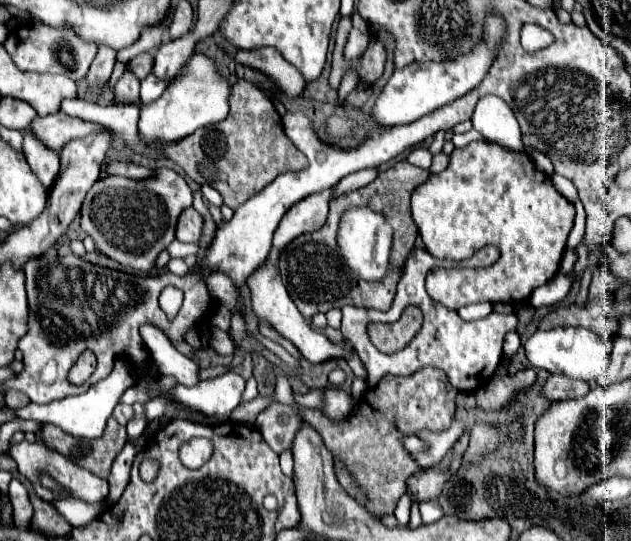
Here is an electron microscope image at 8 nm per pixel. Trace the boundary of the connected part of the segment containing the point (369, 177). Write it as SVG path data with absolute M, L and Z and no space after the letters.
M375 167L355 171L355 173L347 175L347 177L343 177L343 179L335 185L337 195L343 195L343 193L349 193L349 191L355 191L355 189L359 189L359 187L371 183L375 177L377 177L377 169L375 169Z

